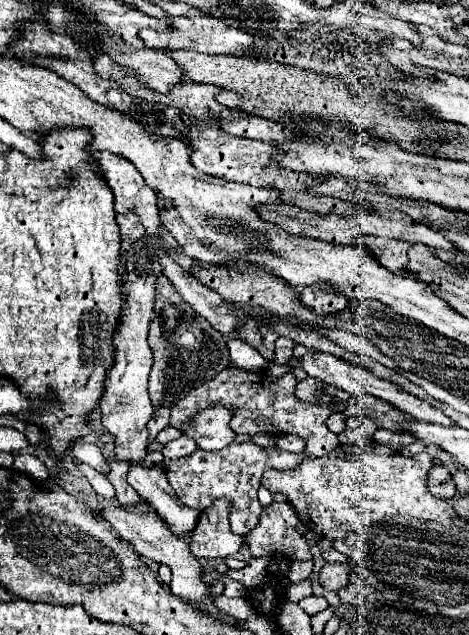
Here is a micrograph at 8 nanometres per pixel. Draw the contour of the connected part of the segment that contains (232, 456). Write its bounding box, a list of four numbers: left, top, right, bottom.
[164,442,308,536]

